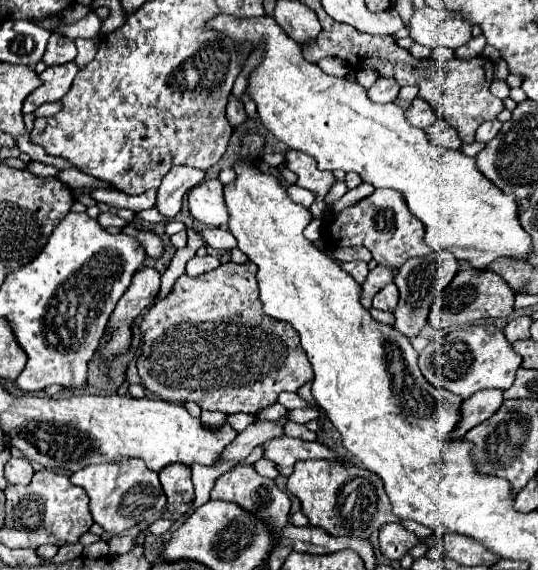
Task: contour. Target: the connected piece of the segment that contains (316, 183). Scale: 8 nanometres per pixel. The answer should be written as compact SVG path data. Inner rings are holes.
M287 151L287 165L293 173L297 173L299 177L299 187L309 189L315 193L315 201L313 201L313 217L321 217L323 209L325 209L325 195L329 193L331 185L335 183L333 173L329 171L319 171L317 163L313 157L301 153L301 151Z

